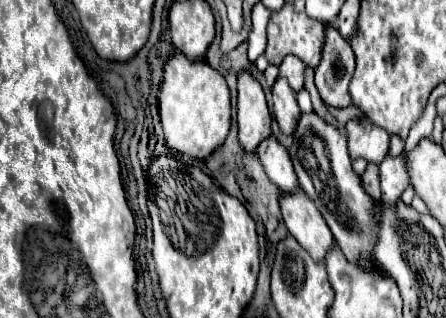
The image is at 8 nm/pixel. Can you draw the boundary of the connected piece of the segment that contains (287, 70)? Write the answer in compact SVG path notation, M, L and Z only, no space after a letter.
M286 56L280 64L280 76L288 80L294 92L298 92L304 86L304 64L296 56Z

